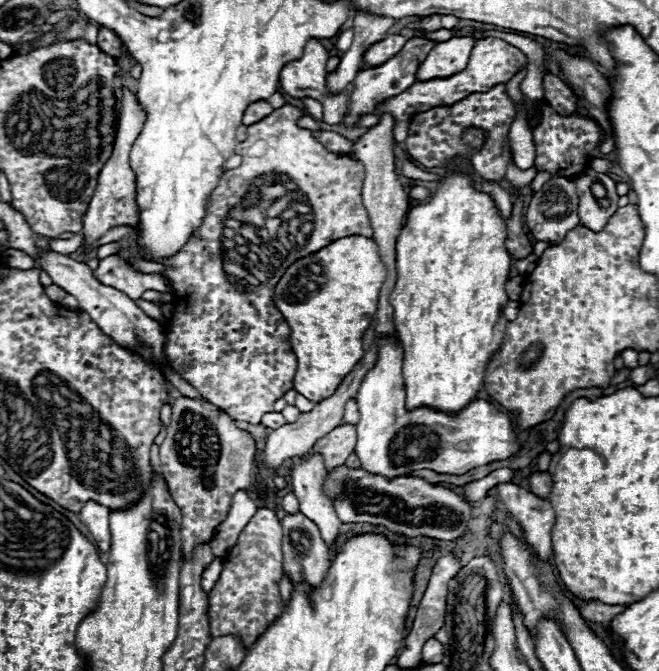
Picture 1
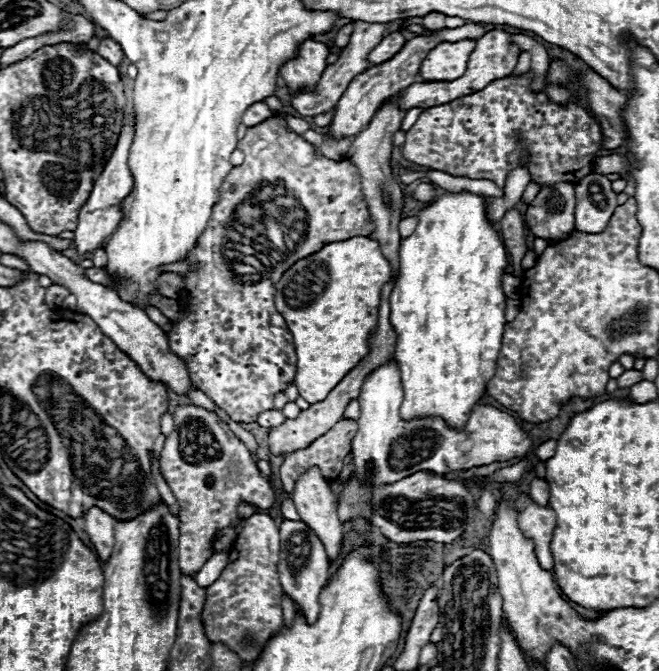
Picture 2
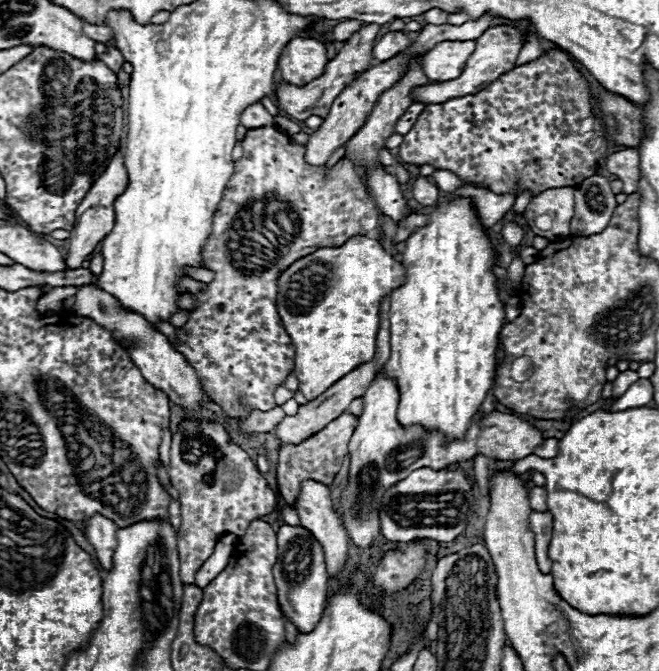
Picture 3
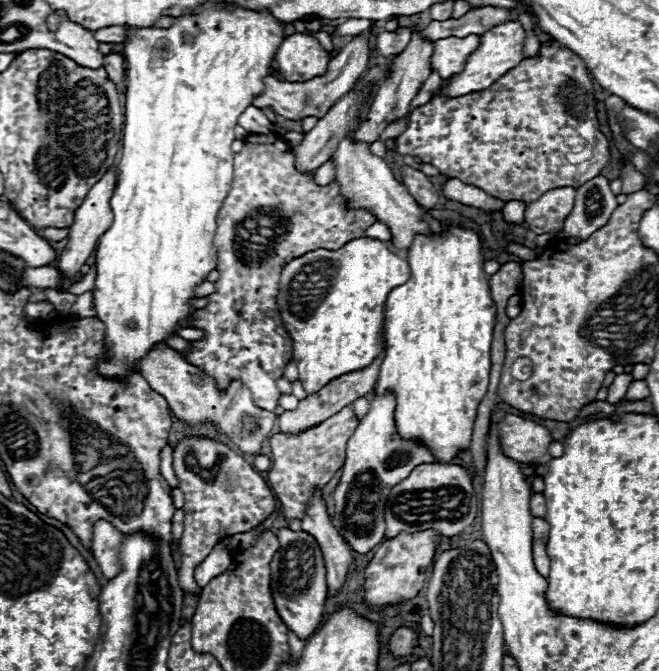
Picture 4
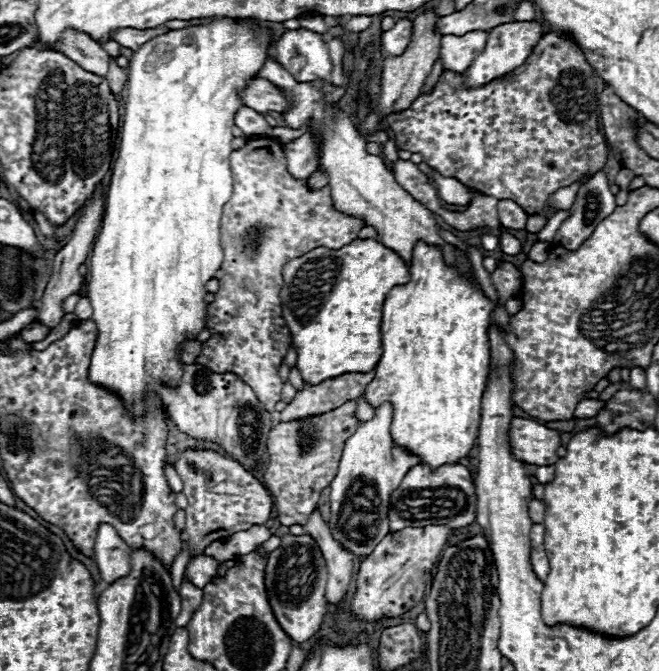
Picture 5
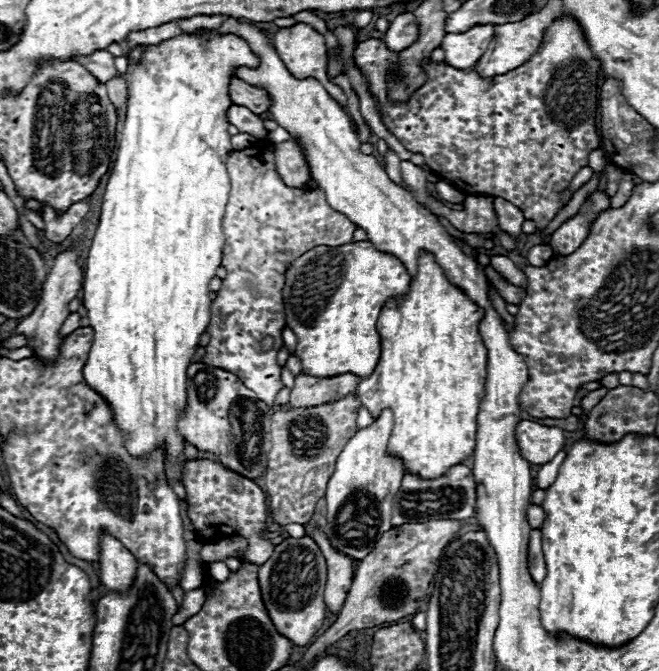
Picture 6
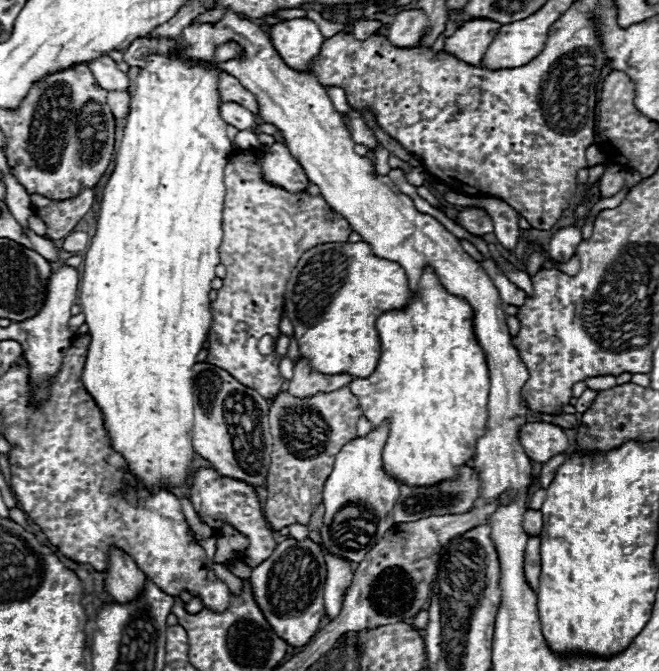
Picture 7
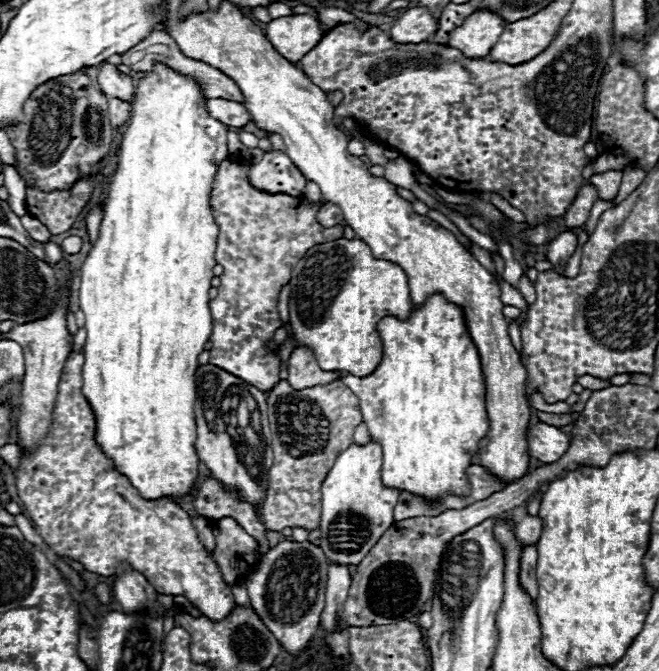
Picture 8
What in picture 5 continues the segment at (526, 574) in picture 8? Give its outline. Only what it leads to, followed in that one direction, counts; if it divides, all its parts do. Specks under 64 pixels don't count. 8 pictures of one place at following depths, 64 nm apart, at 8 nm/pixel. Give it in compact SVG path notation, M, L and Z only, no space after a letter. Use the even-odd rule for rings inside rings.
M532 524L532 568L534 568L534 574L540 578L540 580L546 580L548 572L550 572L550 564L548 564L548 558L546 558L546 552L544 552L544 524Z

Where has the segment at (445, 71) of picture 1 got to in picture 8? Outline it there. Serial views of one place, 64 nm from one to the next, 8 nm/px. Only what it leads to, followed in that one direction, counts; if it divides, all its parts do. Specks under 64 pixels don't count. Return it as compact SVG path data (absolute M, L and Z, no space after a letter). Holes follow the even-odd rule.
M476 10L462 26L458 26L448 40L448 46L458 48L466 58L484 58L496 44L506 22L492 12Z

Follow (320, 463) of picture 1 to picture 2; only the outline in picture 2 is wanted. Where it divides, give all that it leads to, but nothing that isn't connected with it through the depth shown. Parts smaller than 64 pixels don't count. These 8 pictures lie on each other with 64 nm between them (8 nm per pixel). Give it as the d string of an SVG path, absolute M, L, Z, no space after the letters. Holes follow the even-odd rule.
M318 466L308 468L306 472L300 474L300 478L294 484L294 492L292 492L292 500L296 504L296 510L300 514L300 518L316 532L316 536L322 540L326 554L330 560L336 560L336 556L340 554L340 544L342 544L342 522L336 514L336 498L330 492L328 482L324 480L322 472Z

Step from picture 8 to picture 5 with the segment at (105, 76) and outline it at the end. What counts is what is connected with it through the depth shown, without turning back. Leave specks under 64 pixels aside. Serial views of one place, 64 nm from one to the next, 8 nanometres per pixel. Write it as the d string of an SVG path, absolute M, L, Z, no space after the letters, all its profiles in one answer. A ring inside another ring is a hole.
M74 30L62 32L54 50L68 56L84 70L94 72L98 76L106 76L108 54L102 50L102 46L96 40L90 40L90 36L86 36L84 32L74 32Z

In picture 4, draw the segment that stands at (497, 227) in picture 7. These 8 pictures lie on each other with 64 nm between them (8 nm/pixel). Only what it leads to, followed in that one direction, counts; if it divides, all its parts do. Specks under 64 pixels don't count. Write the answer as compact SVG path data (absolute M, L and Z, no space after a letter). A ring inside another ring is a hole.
M510 200L502 208L502 214L508 222L524 222L524 212L526 212L526 204L522 200Z

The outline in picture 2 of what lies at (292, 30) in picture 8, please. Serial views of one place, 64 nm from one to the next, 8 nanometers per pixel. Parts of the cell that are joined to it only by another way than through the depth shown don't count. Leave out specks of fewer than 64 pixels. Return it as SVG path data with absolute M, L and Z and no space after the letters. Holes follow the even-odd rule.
M302 42L298 58L288 60L280 68L282 80L290 90L312 90L322 78L322 72L326 70L328 54L328 46L322 42Z

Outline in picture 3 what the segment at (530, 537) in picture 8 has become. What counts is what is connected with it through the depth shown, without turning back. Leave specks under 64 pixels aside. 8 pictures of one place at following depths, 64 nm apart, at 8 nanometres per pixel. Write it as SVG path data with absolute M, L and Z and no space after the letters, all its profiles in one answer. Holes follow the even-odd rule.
M534 486L532 490L530 490L530 506L534 508L534 510L538 510L538 512L546 512L548 510L548 506L546 506L546 488L544 486Z

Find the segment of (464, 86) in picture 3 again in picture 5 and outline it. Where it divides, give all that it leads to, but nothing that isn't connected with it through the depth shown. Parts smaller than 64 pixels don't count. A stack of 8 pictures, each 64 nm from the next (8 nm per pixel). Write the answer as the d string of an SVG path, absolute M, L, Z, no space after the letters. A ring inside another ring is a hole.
M506 22L506 24L492 28L488 34L488 40L486 40L486 48L476 56L474 64L470 64L470 68L464 72L464 86L480 88L480 86L488 84L490 80L496 80L496 78L512 72L514 68L518 68L530 56L532 48L538 44L540 30L542 28L538 22Z

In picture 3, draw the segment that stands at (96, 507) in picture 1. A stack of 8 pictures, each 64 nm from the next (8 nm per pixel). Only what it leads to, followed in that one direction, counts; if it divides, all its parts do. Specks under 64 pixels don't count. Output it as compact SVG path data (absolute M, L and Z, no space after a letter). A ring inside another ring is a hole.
M98 512L88 520L86 536L88 536L90 544L94 546L96 558L104 570L112 568L112 554L116 548L116 530L118 530L118 526L110 518L106 518Z

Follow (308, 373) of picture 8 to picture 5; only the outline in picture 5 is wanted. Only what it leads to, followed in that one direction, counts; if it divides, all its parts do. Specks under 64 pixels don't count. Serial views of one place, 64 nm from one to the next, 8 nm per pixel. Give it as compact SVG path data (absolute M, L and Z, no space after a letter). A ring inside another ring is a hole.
M376 368L366 374L350 372L346 376L326 380L328 384L322 382L318 386L304 386L304 394L298 394L294 402L278 414L278 418L280 422L292 422L292 420L304 420L316 414L326 414L348 400L356 400L364 396L366 384L370 384L374 376L376 376Z

